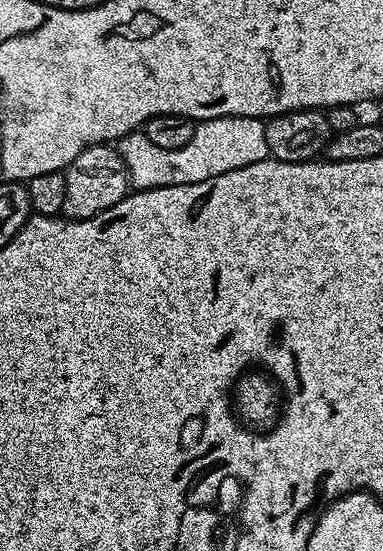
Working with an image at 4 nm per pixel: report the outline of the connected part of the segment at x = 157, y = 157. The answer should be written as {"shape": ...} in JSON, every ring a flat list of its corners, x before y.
{"shape":[[219,117,203,122,194,131,186,147,167,149,157,147,146,139,142,131,127,133,118,142,120,158,128,172,133,190,157,189,202,183,226,171,238,171,250,163,262,163,269,160,266,147,266,124,259,117]]}

